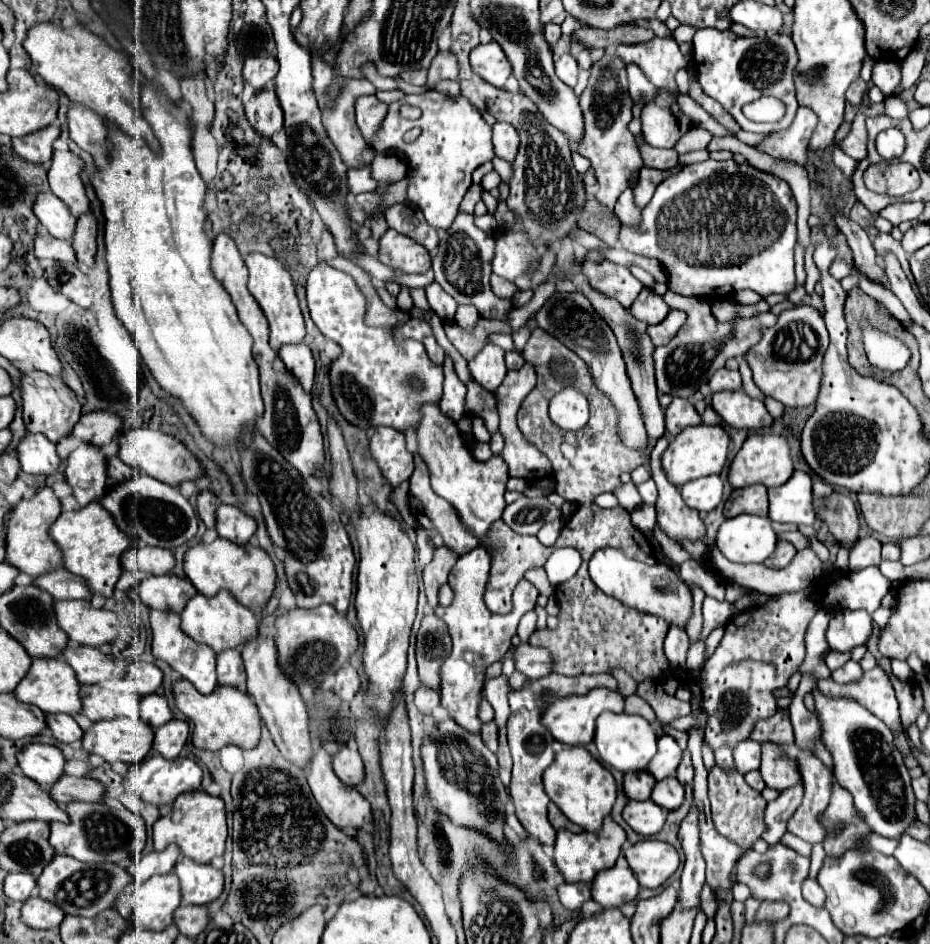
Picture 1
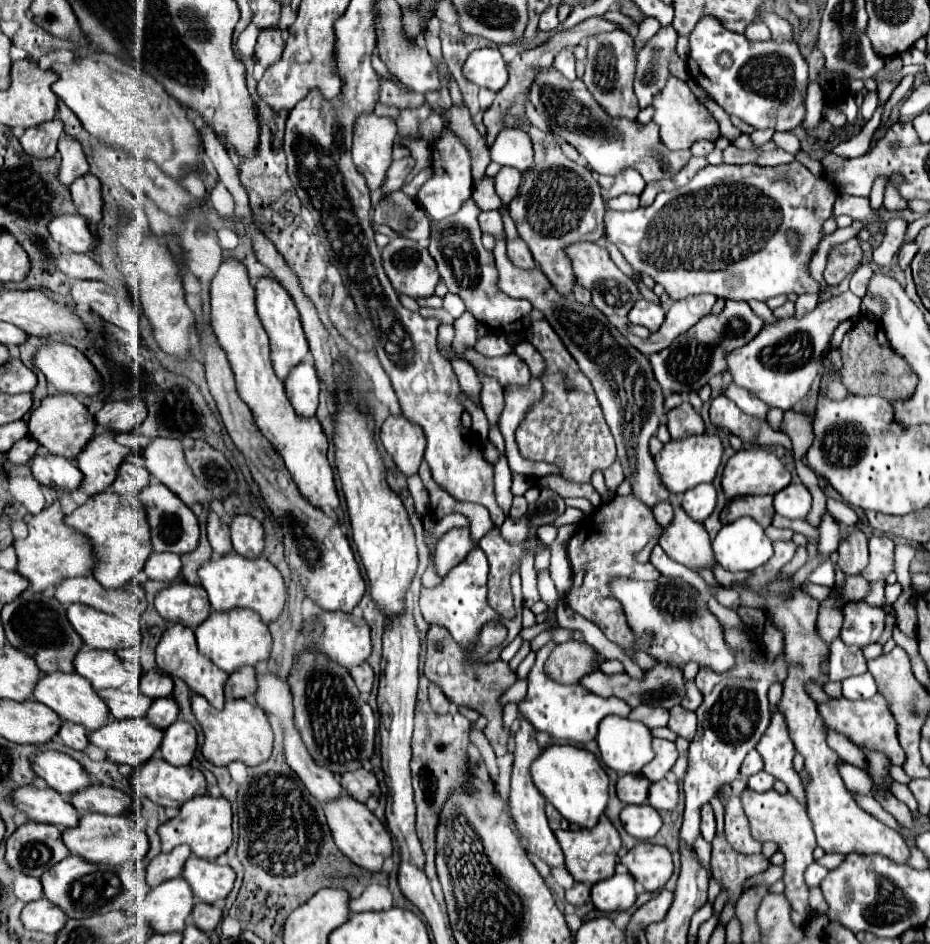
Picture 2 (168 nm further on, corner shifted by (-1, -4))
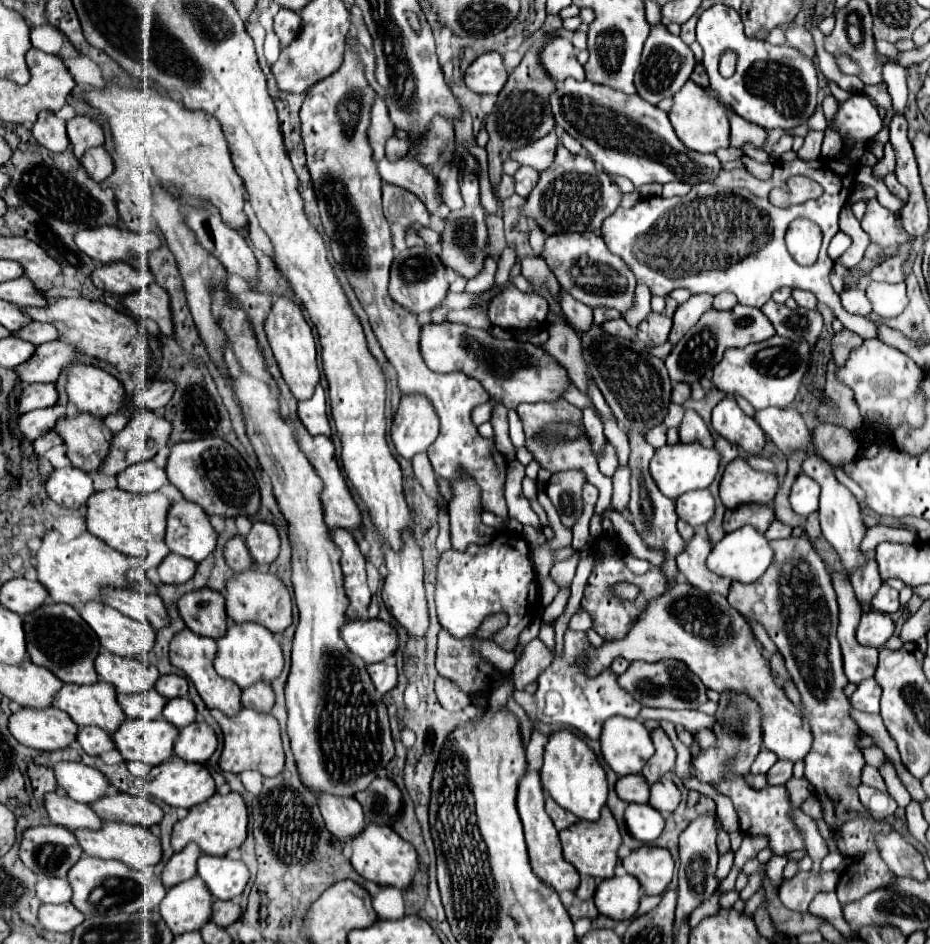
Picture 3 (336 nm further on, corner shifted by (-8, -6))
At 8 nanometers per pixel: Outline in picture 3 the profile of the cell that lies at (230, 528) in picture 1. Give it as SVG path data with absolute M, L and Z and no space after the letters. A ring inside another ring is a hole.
M255 522L247 536L247 548L257 564L271 564L279 554L279 534L275 526Z

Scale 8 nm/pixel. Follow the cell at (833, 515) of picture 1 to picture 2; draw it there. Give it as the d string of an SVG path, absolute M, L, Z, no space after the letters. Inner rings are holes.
M856 526L838 546L838 566L844 574L860 574L868 564L868 538Z

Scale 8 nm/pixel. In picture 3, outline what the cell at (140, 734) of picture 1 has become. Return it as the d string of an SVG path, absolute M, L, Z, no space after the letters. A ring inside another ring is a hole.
M163 718L155 720L125 720L117 732L113 732L115 748L123 758L139 760L149 766L159 766L173 756L173 744L179 730Z

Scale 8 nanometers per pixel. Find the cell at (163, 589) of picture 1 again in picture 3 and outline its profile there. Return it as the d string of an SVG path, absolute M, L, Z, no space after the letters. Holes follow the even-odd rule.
M211 588L185 594L179 600L179 614L189 630L209 638L221 638L227 632L225 596Z

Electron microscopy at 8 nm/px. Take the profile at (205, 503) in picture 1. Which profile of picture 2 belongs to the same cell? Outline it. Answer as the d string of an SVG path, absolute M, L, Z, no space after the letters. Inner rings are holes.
M214 510L208 512L208 540L210 540L210 546L216 554L232 552L228 524Z

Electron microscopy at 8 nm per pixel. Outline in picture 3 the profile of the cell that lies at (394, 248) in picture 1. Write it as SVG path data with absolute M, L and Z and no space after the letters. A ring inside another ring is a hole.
M407 248L403 252L397 252L391 264L389 294L405 310L413 314L433 312L437 306L441 306L443 298L447 296L447 290L449 290L449 282L445 280L445 268L439 256L435 256L429 248Z

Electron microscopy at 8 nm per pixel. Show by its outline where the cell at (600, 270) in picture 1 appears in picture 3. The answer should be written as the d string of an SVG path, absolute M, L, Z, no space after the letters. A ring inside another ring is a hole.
M559 232L551 234L545 240L543 260L551 268L551 272L557 276L561 288L569 292L575 300L597 308L615 308L621 314L633 304L633 292L635 292L635 276L627 268L623 260L619 260L615 254L611 254L603 242L603 238L595 232Z

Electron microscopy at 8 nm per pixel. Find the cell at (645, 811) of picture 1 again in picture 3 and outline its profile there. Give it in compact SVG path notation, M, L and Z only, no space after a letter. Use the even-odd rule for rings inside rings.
M629 804L625 810L625 822L631 836L645 844L653 844L665 826L663 816L649 804Z

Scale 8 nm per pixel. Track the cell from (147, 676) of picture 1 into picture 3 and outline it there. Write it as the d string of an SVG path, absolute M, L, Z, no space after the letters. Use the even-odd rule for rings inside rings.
M167 674L167 676L161 676L157 680L155 690L169 700L177 698L177 696L185 696L187 694L187 680L183 676L177 676L177 674Z

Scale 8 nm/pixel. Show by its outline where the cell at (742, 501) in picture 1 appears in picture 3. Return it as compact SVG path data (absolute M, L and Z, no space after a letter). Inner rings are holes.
M743 504L735 510L727 510L723 518L723 530L733 532L741 526L751 524L761 534L769 528L769 524L775 520L775 512L769 506L763 504Z

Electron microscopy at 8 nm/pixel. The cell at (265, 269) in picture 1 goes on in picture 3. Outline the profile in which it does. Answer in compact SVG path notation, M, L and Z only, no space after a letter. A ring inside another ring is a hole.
M279 296L271 308L271 314L265 320L265 332L267 332L275 360L279 364L279 370L281 370L283 380L287 382L289 390L293 392L293 396L297 400L309 400L321 380L321 372L317 368L315 338L311 334L311 326L303 318L299 304L295 304L293 300L289 300L285 296Z

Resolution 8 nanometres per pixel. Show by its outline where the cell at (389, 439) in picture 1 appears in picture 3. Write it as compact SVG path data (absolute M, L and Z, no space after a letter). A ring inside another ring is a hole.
M403 394L391 426L391 438L397 452L411 460L435 442L437 432L439 418L429 398L423 394Z

